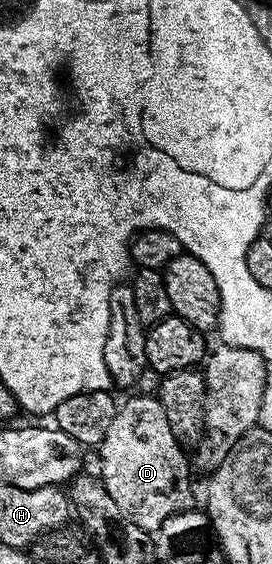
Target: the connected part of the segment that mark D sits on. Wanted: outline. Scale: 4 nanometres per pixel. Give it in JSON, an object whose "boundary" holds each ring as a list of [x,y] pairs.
{"boundary":[[[149,394],[120,403],[115,421],[100,444],[100,482],[111,494],[111,499],[119,504],[124,516],[141,529],[160,531],[161,525],[172,514],[194,505],[189,478],[185,475],[185,454],[180,444],[160,397],[153,395],[152,398]]]}

